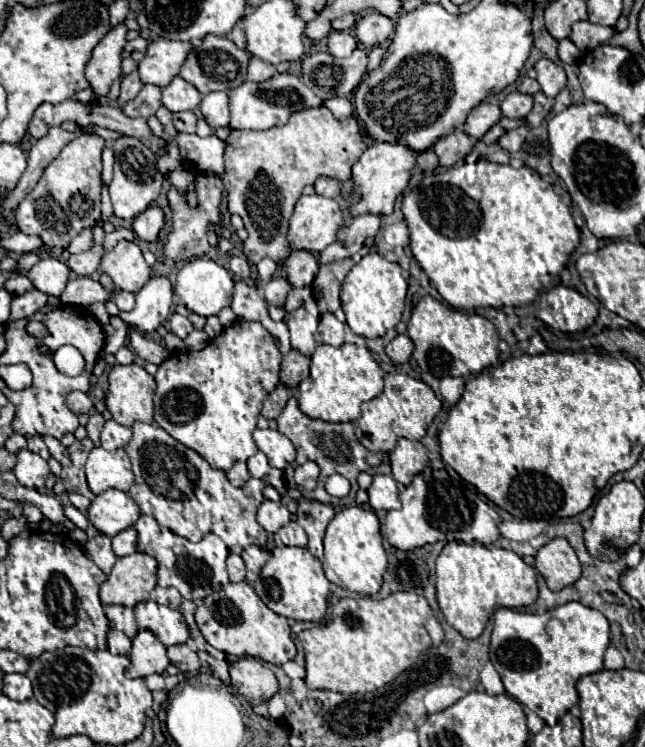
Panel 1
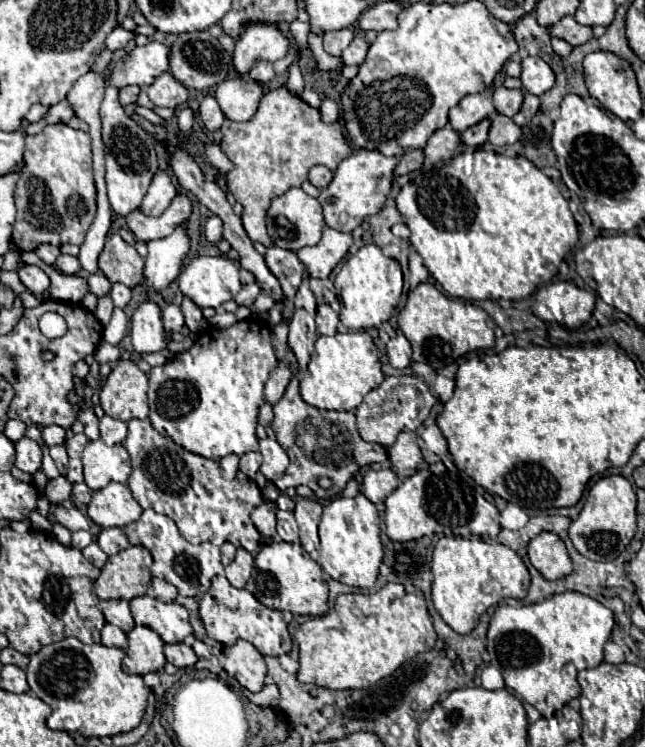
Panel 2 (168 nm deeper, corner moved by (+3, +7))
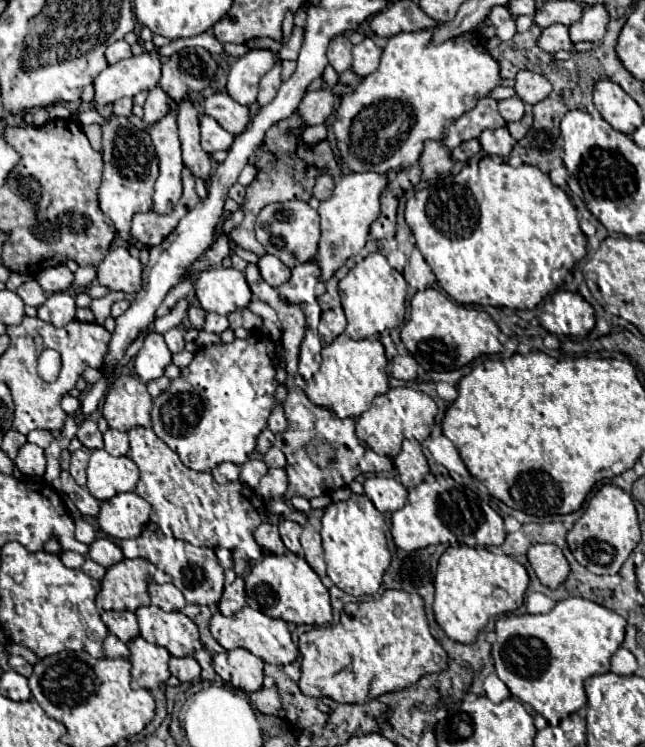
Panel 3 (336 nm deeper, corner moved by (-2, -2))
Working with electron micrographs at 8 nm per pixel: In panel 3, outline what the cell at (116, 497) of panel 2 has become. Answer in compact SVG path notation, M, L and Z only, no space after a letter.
M118 493L100 503L98 523L114 539L132 539L142 533L150 519L150 503L136 493Z

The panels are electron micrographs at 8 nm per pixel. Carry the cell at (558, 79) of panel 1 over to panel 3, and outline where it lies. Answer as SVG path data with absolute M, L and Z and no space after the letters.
M522 69L516 75L514 89L516 89L516 95L524 103L534 105L534 103L542 101L550 93L550 83L546 79L542 79L542 75L538 75L534 71L528 71L528 69Z

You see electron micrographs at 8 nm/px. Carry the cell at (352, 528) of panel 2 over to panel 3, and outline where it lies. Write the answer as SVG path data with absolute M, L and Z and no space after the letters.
M352 493L348 501L330 503L322 515L322 547L326 553L328 577L342 591L360 597L374 595L382 583L382 575L391 562L385 535L384 515L370 503L366 495Z

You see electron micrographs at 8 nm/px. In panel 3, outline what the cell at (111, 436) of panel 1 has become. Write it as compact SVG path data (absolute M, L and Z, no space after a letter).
M108 429L104 433L104 449L112 455L112 457L122 457L128 453L128 435L116 429Z

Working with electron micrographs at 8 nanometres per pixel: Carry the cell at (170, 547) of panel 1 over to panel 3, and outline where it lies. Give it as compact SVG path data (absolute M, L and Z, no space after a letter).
M148 527L134 539L122 539L120 549L124 557L142 557L148 559L154 567L156 583L172 583L176 585L188 603L194 605L214 605L222 597L224 589L224 569L220 567L214 551L210 547L194 547L186 541L178 541L174 537L166 537L160 529Z

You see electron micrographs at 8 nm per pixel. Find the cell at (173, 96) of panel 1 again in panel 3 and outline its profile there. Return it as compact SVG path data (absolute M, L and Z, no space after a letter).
M154 87L148 93L148 99L144 103L144 117L142 117L142 121L144 123L156 123L158 119L162 119L162 115L166 115L166 103L168 101L170 101L170 97L160 87Z

